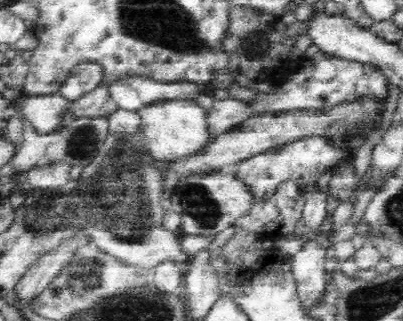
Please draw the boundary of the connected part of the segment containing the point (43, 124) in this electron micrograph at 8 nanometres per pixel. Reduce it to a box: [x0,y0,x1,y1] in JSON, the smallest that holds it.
[23,92,71,134]

